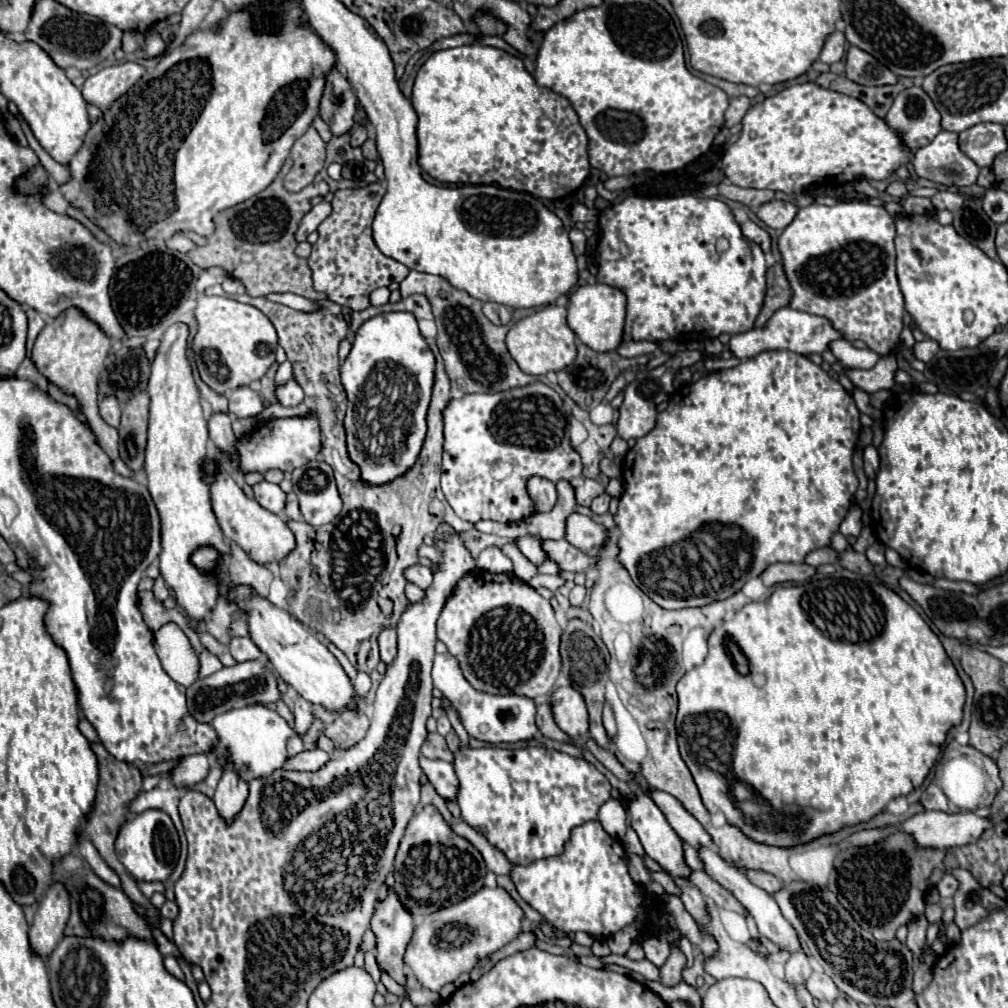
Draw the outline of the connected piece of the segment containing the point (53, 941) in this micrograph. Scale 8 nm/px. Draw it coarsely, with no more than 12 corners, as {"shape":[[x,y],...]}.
{"shape":[[62,884],[48,888],[30,926],[30,948],[50,956],[70,916]]}

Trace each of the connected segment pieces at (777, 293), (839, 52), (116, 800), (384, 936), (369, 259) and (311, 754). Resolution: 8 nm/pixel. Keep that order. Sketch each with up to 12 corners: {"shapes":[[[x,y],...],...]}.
{"shapes":[[[780,262],[766,272],[766,298],[756,328],[790,302]],[[834,30],[824,42],[820,60],[834,64],[846,52],[846,38]],[[92,744],[100,782],[86,834],[120,876],[124,894],[156,910],[120,864],[114,840],[128,802],[142,788],[140,770]],[[390,892],[370,928],[380,970],[404,984],[414,918]],[[386,184],[336,190],[308,258],[314,288],[354,312],[408,268],[372,218]],[[322,748],[288,756],[286,770],[318,770],[328,762]]]}

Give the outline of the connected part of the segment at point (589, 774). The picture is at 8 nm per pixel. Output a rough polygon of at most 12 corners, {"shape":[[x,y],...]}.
{"shape":[[538,746],[454,754],[456,804],[512,864],[560,854],[612,792]]}

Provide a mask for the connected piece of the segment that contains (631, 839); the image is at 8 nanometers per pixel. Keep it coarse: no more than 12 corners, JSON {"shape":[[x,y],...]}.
{"shape":[[628,826],[623,842],[628,854],[641,858],[645,851]]}

